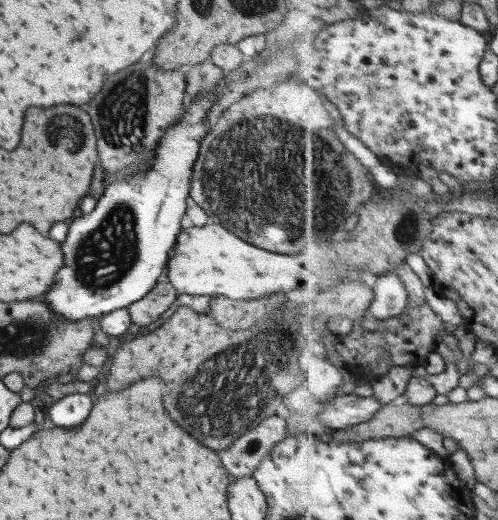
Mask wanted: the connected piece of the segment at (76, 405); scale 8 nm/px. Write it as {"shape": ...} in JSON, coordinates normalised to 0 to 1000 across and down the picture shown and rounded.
{"shape":[[[147,756],[106,771],[94,787],[100,810],[114,821],[155,821],[183,794],[185,756]]]}

